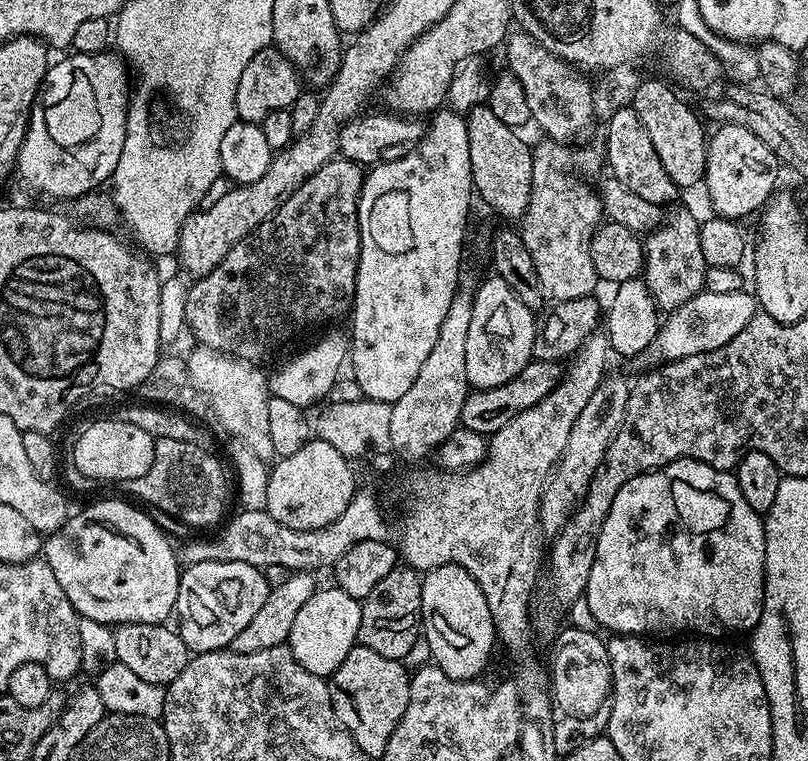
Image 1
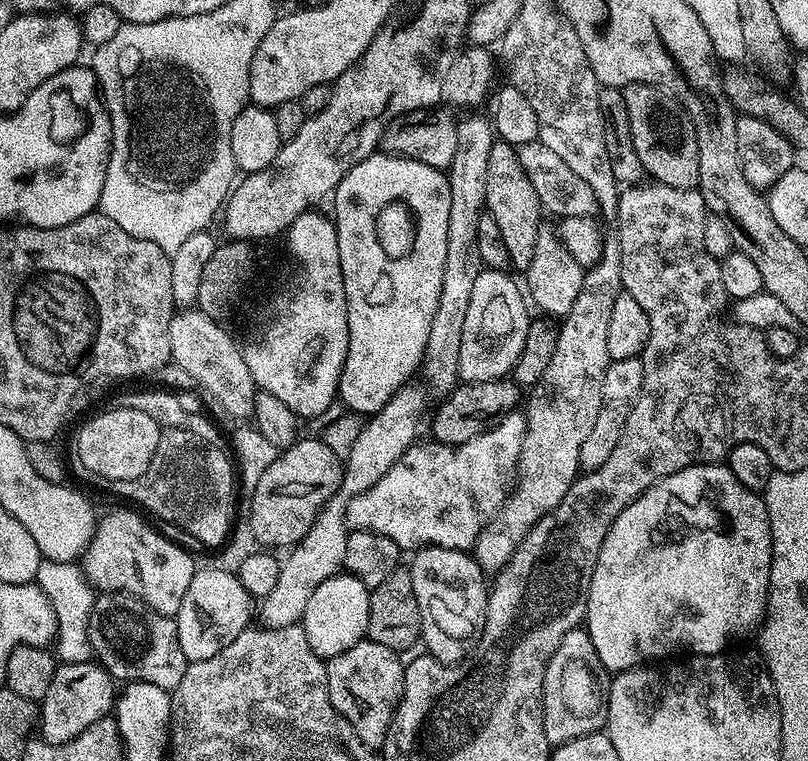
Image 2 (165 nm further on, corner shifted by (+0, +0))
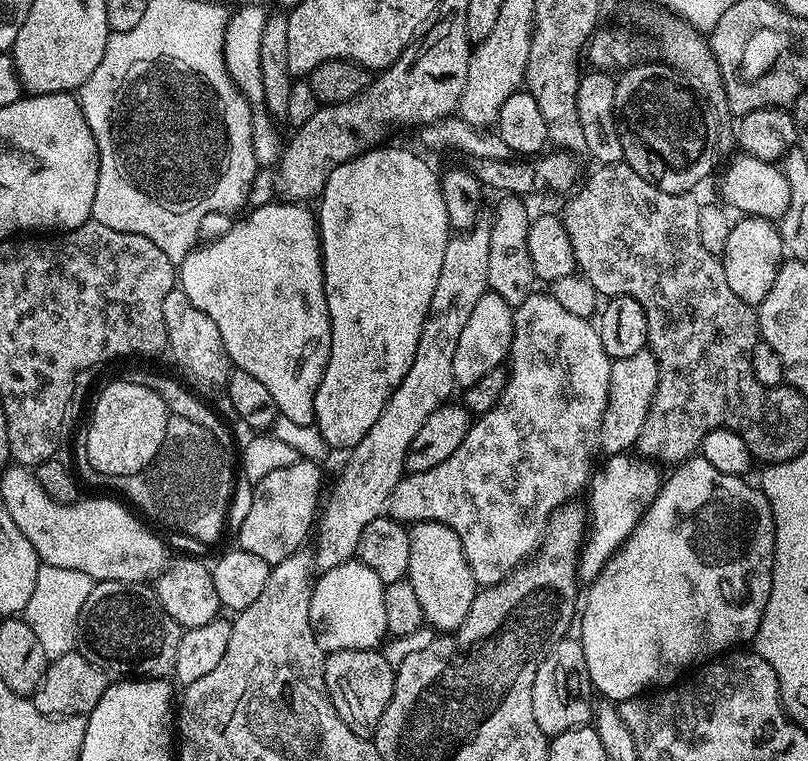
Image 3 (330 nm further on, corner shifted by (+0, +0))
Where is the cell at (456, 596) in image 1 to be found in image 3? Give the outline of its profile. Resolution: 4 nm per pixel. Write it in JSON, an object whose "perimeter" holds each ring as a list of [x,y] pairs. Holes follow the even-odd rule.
{"perimeter":[[[418,522],[408,528],[410,538],[410,566],[406,579],[414,586],[414,594],[422,605],[425,621],[437,633],[452,632],[470,614],[478,585],[466,562],[462,542],[450,526],[442,522]]]}

